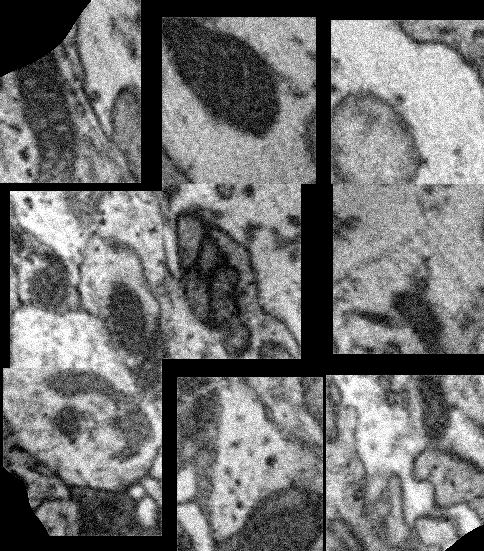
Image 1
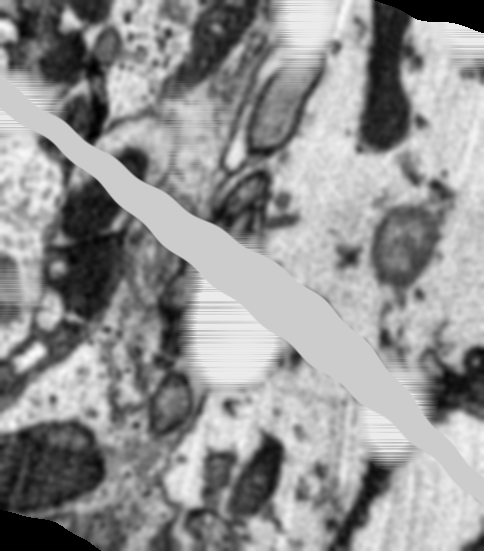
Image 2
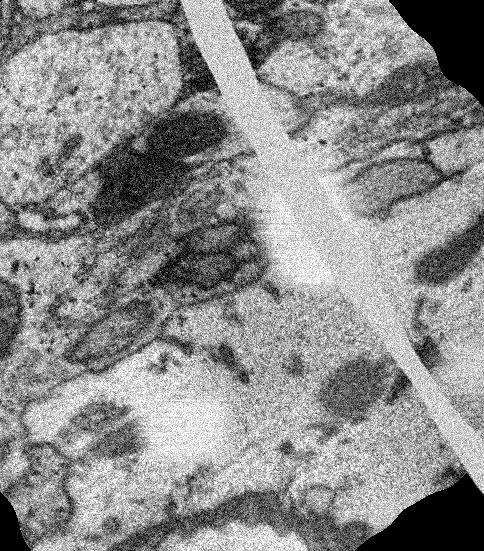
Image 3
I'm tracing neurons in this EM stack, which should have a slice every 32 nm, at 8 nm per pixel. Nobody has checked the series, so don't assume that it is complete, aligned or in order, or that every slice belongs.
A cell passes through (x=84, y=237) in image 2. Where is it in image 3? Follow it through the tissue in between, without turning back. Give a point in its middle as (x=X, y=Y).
(x=208, y=126)

